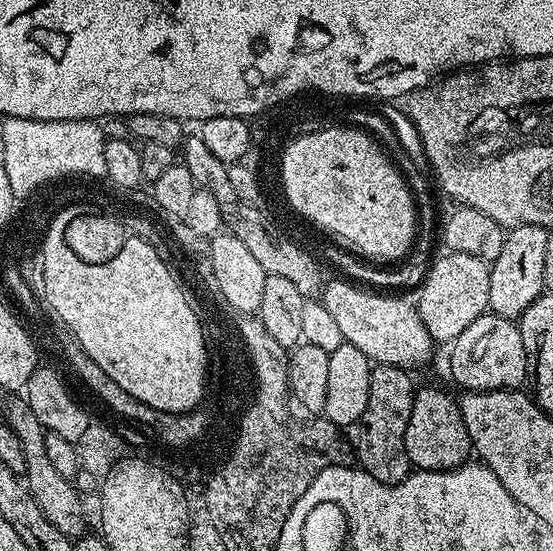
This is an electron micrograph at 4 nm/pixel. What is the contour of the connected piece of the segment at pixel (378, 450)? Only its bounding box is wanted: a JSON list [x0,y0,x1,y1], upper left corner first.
[352,365,416,484]

